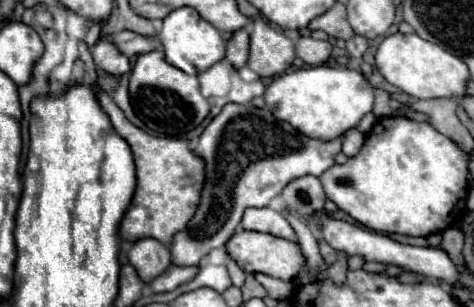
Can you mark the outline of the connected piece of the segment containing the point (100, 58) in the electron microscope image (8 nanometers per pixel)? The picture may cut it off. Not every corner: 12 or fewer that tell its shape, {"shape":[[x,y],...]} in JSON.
{"shape":[[105,38],[93,46],[95,66],[119,78],[129,58]]}

